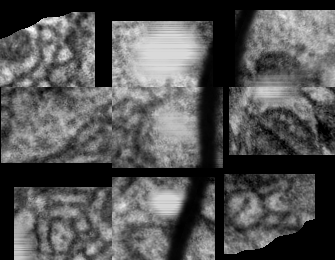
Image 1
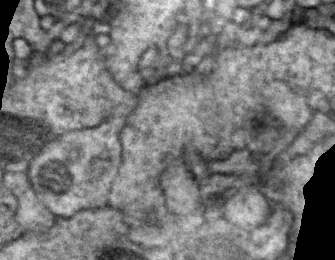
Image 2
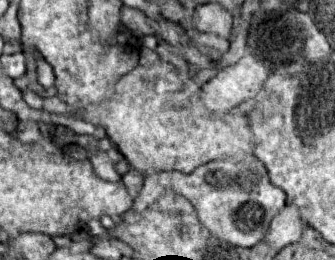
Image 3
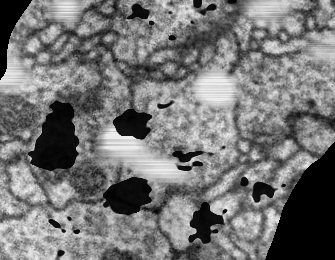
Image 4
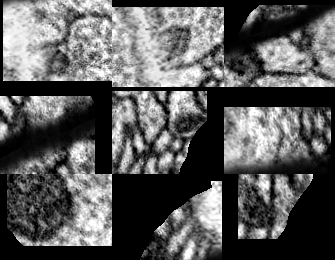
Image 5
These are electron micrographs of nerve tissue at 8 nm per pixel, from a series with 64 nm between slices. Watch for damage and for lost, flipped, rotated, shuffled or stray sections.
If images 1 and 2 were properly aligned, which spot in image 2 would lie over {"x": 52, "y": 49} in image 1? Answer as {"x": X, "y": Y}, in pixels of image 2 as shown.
{"x": 62, "y": 24}

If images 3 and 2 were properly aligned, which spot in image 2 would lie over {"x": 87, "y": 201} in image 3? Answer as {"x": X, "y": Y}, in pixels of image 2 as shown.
{"x": 128, "y": 31}

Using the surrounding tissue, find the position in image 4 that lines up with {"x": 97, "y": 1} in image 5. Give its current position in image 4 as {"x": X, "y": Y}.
{"x": 144, "y": 86}

